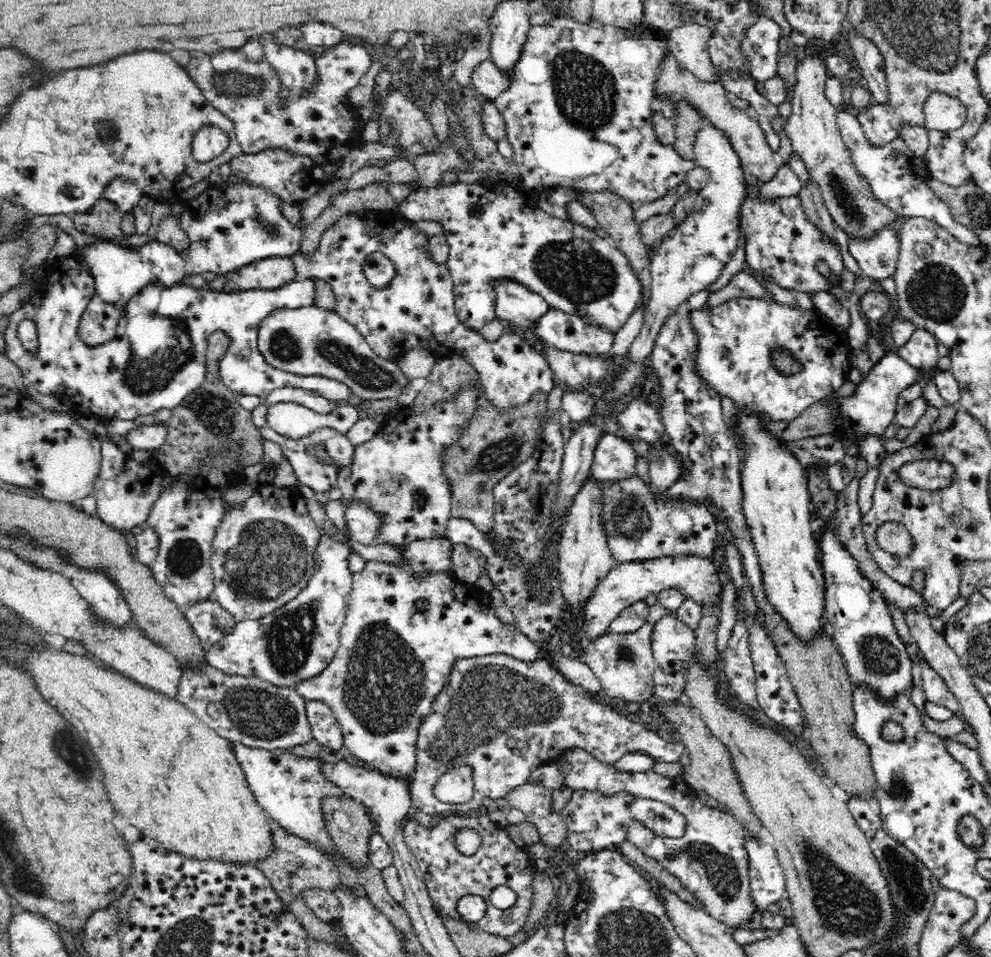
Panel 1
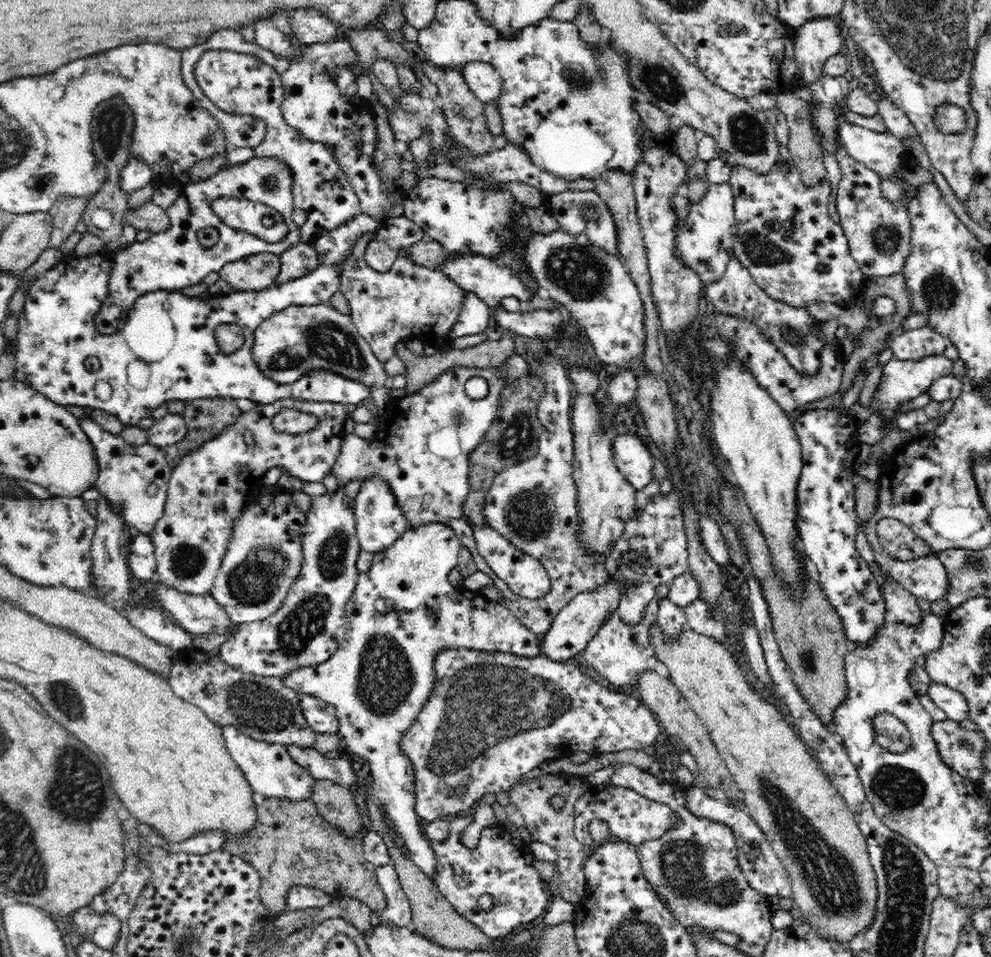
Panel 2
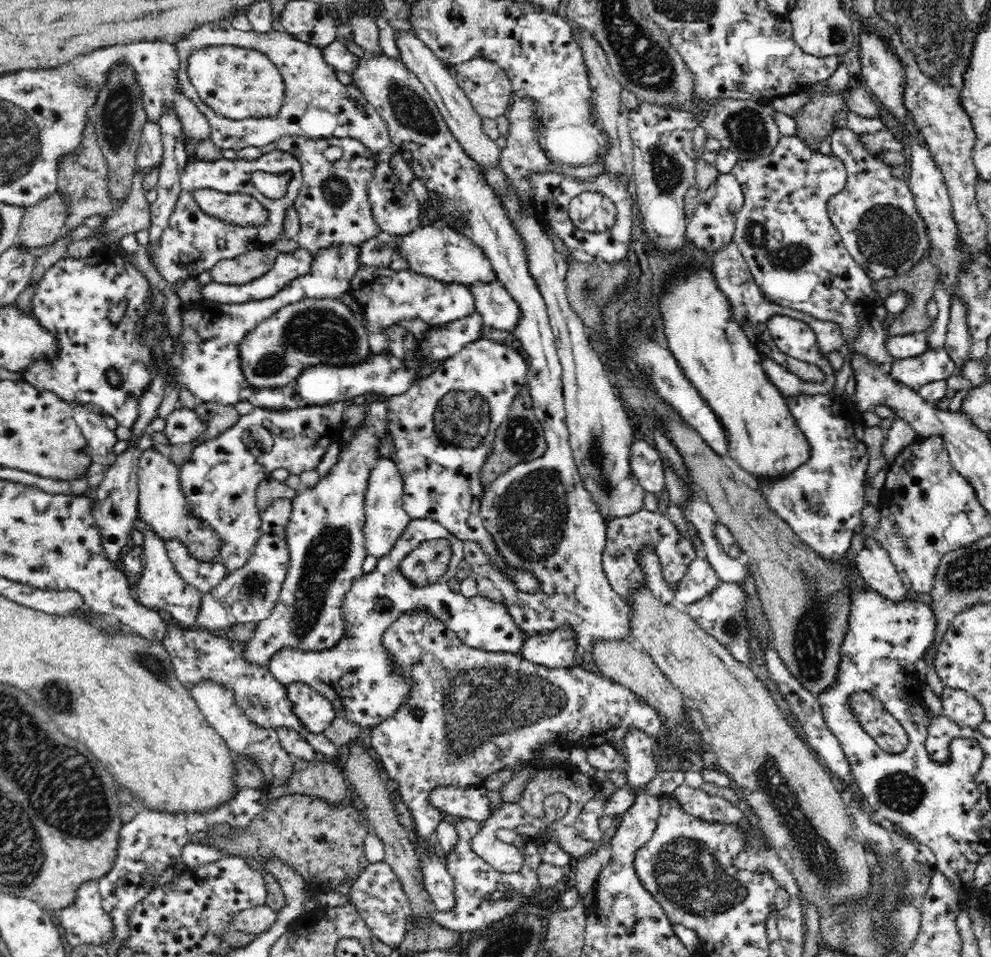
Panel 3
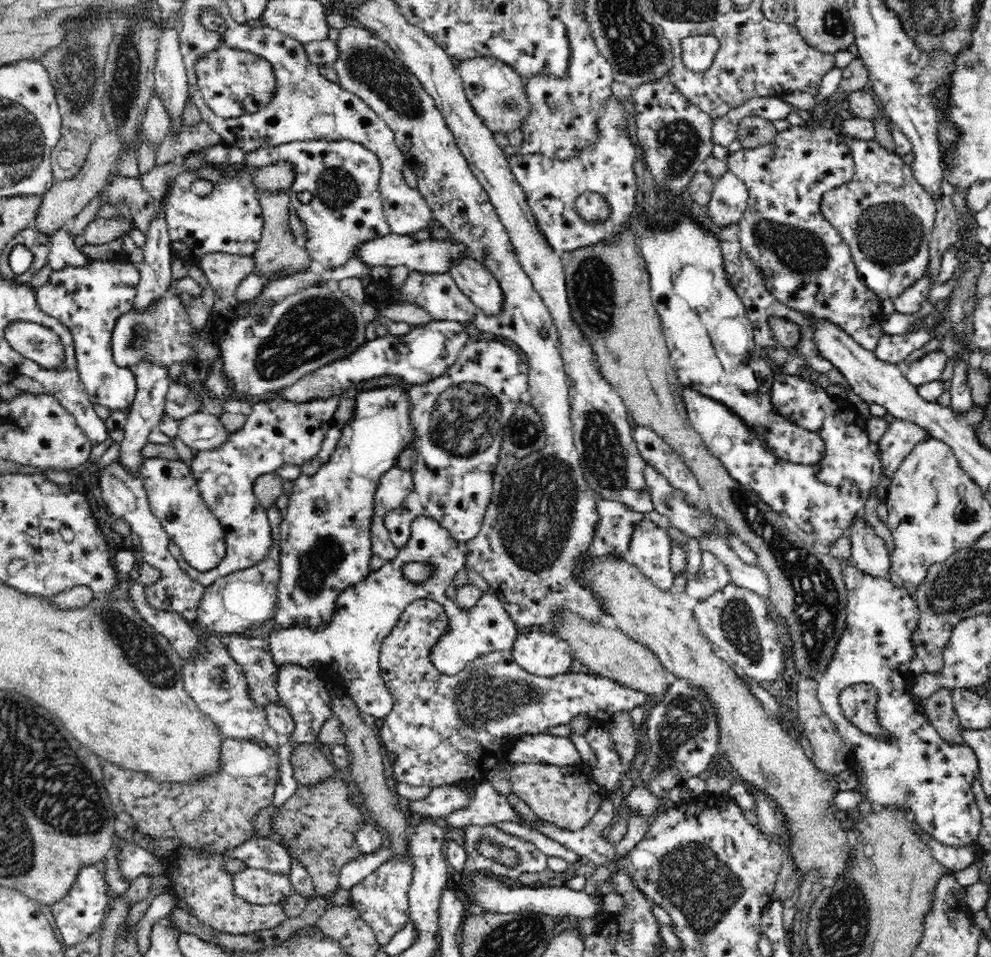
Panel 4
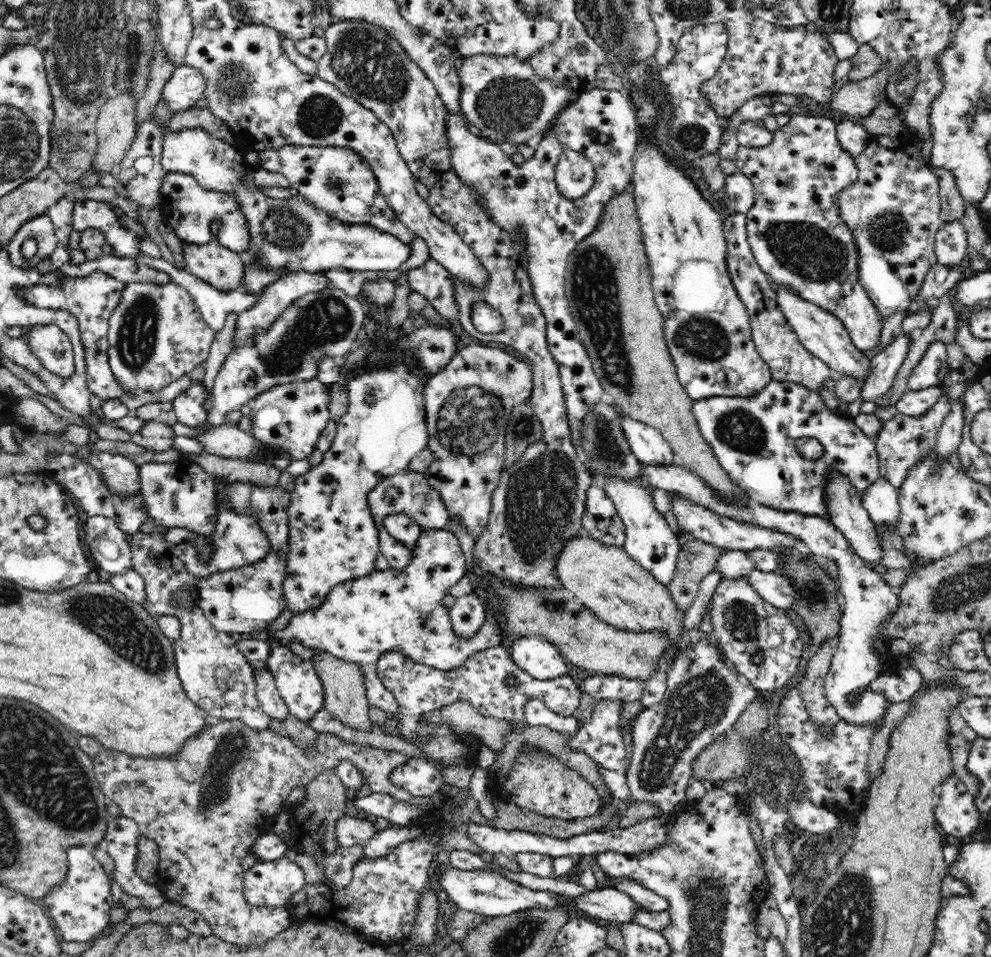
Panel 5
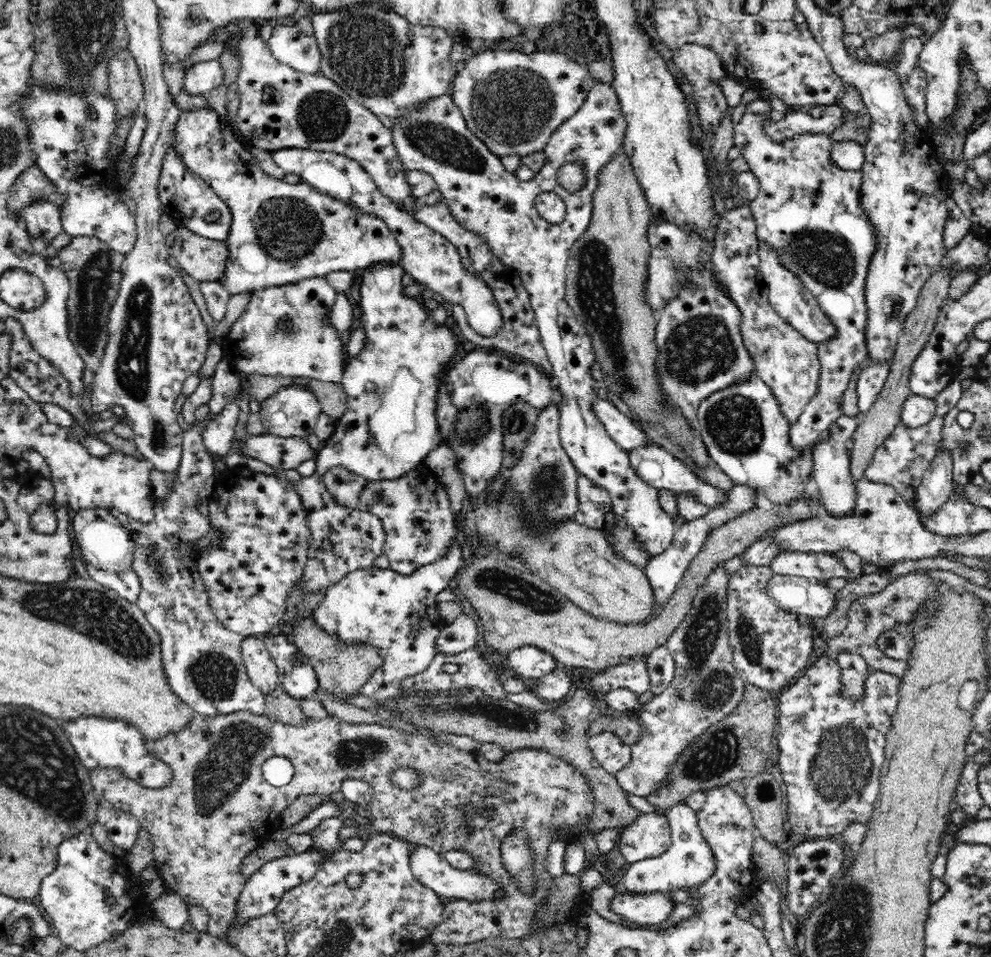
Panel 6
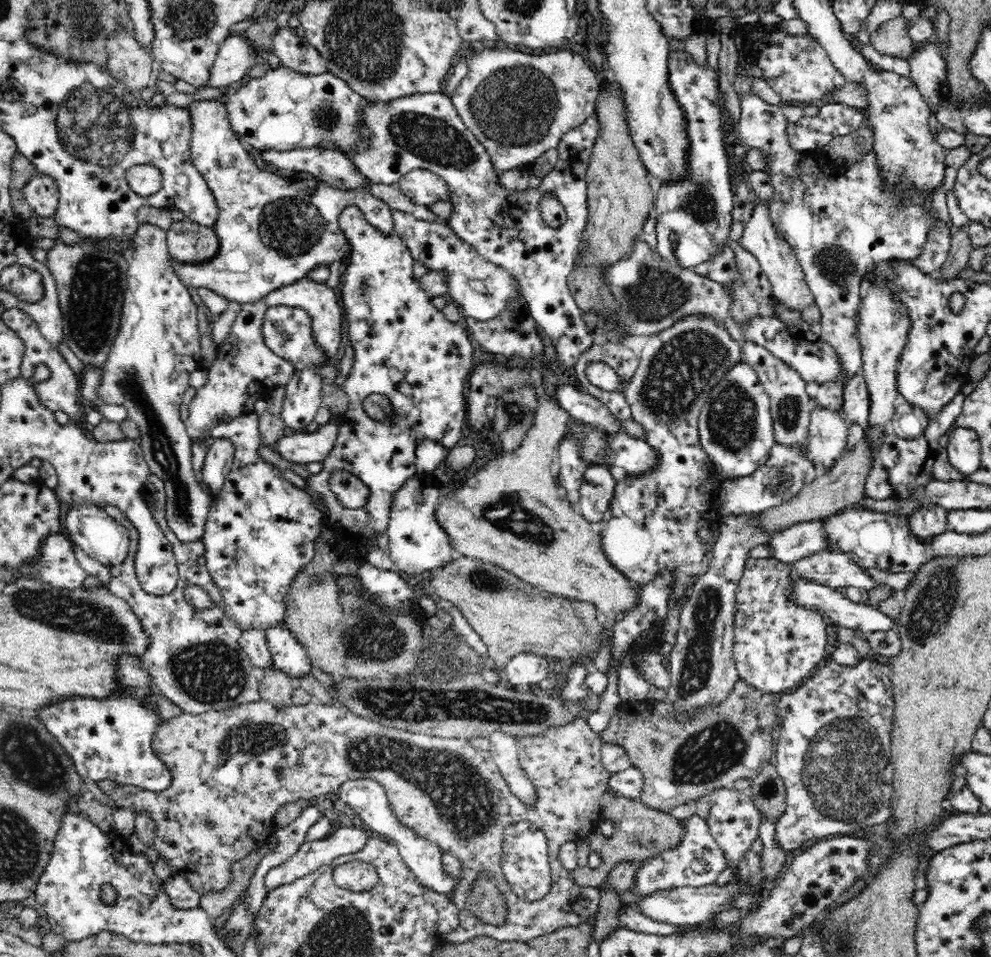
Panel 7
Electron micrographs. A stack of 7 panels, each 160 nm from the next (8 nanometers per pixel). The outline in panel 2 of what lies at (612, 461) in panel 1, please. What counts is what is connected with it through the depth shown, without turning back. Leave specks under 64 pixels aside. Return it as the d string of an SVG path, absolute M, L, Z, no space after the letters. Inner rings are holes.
M630 434L618 435L611 439L611 460L619 473L640 493L652 481L654 459L640 437Z

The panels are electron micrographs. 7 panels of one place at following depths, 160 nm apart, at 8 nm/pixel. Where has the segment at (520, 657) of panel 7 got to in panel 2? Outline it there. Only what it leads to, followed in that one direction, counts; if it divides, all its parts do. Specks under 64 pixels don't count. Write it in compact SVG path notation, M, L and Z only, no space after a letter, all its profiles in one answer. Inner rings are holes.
M609 577L593 589L576 594L575 598L552 621L549 632L541 637L539 641L541 654L556 662L566 662L576 654L582 653L586 645L596 636L598 629L617 612L626 590L628 590L628 583L624 579Z

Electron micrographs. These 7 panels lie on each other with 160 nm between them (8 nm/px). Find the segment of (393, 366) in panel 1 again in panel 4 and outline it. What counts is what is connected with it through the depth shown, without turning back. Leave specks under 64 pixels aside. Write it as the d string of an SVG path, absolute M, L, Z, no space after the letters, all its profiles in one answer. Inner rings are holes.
M336 281L306 287L270 306L261 321L241 318L230 326L221 340L224 371L233 379L236 397L252 395L258 399L292 386L303 375L326 364L342 361L365 344L362 304L346 296Z

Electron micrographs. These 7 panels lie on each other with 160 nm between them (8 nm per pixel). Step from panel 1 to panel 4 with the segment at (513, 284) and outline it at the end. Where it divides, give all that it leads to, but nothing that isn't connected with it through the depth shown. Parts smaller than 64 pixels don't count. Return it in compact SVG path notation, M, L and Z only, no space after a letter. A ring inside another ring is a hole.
M394 233L378 238L373 238L366 244L362 244L354 257L361 258L368 269L377 266L390 267L406 266L411 272L416 273L450 273L453 267L460 265L462 261L468 261L472 257L469 247L464 243L449 237L430 237L425 241L416 241L412 235L400 236Z

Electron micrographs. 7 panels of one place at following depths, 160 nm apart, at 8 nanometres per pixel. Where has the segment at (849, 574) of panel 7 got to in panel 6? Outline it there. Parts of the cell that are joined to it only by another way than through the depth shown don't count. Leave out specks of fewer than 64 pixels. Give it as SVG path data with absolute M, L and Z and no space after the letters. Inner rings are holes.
M783 551L776 554L767 566L776 575L803 576L821 583L830 578L845 577L847 580L847 570L828 552Z

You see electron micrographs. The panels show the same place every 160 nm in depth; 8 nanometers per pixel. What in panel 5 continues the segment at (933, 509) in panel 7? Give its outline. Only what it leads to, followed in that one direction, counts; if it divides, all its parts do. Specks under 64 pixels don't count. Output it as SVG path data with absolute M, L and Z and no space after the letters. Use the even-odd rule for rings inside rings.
M959 399L954 400L950 402L950 412L936 434L937 441L932 451L936 451L942 457L947 457L952 451L956 451L962 440L963 426L963 406Z

